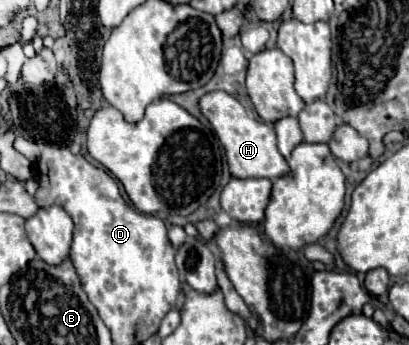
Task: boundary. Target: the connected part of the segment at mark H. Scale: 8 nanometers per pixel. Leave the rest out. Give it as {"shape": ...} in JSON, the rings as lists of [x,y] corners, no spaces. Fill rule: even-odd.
{"shape":[[[208,92],[200,100],[202,114],[210,120],[212,128],[216,130],[216,136],[220,138],[224,150],[226,150],[226,160],[230,174],[236,178],[280,178],[290,172],[284,156],[276,148],[276,136],[274,128],[270,128],[264,122],[258,122],[256,118],[250,118],[246,114],[246,108],[232,98],[226,92]]]}

